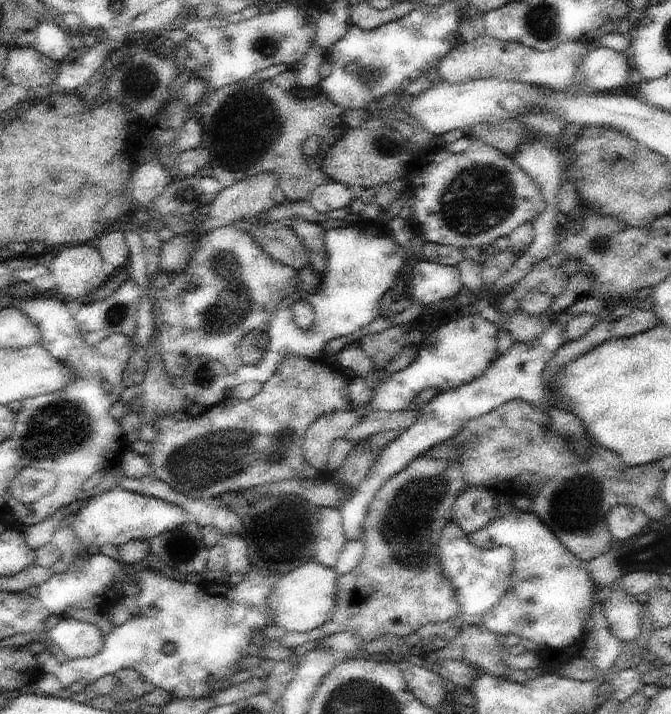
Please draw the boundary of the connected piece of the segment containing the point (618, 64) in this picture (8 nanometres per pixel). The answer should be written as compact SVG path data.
M600 45L584 58L581 86L594 92L611 92L628 82L632 60L629 53Z

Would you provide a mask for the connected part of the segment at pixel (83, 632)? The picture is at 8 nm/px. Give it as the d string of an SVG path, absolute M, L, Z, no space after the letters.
M63 616L50 630L49 638L70 659L96 656L102 652L106 637L94 624Z

